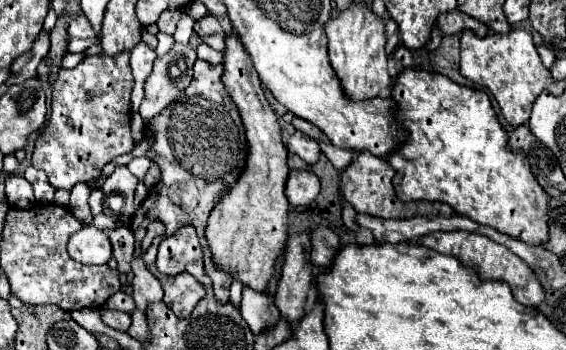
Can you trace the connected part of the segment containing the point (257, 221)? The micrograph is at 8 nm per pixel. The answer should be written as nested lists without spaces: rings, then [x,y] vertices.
[[[237,35],[225,39],[225,73],[223,83],[231,93],[231,99],[239,107],[243,125],[247,131],[249,157],[243,177],[229,189],[229,193],[215,205],[207,223],[207,241],[215,265],[223,273],[231,273],[233,281],[239,281],[255,291],[267,291],[271,277],[275,275],[277,259],[283,255],[289,237],[289,201],[285,195],[285,183],[289,177],[287,149],[281,141],[281,129],[273,109],[269,107],[257,71],[243,49]]]

